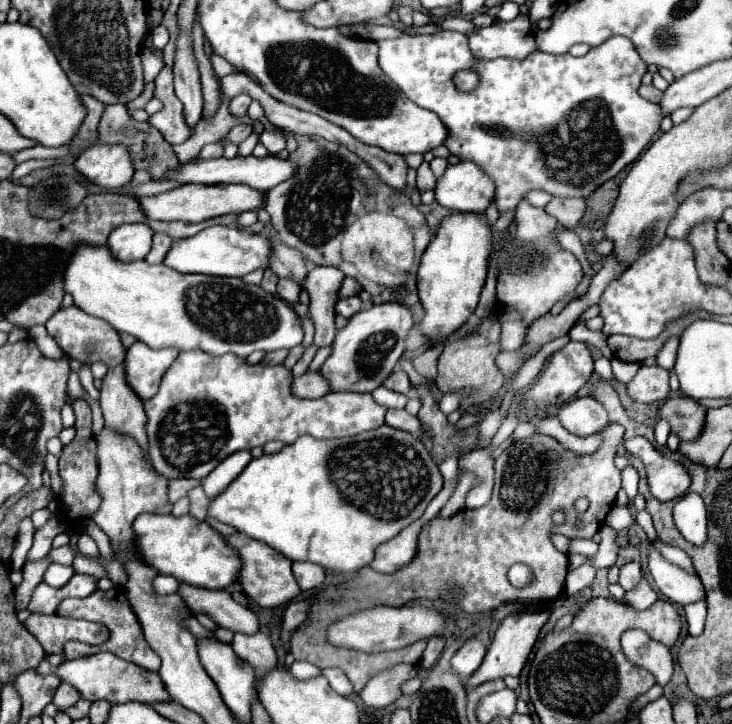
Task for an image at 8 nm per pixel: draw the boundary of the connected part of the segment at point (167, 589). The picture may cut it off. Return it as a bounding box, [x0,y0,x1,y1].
[160,576,178,594]

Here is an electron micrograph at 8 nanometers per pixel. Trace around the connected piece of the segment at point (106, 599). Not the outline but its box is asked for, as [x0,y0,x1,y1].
[58,588,160,672]

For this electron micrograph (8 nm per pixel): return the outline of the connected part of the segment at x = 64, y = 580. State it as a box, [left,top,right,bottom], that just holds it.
[46,564,74,588]

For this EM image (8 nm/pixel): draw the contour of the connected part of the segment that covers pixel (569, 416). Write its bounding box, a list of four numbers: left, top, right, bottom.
[558,398,608,436]

